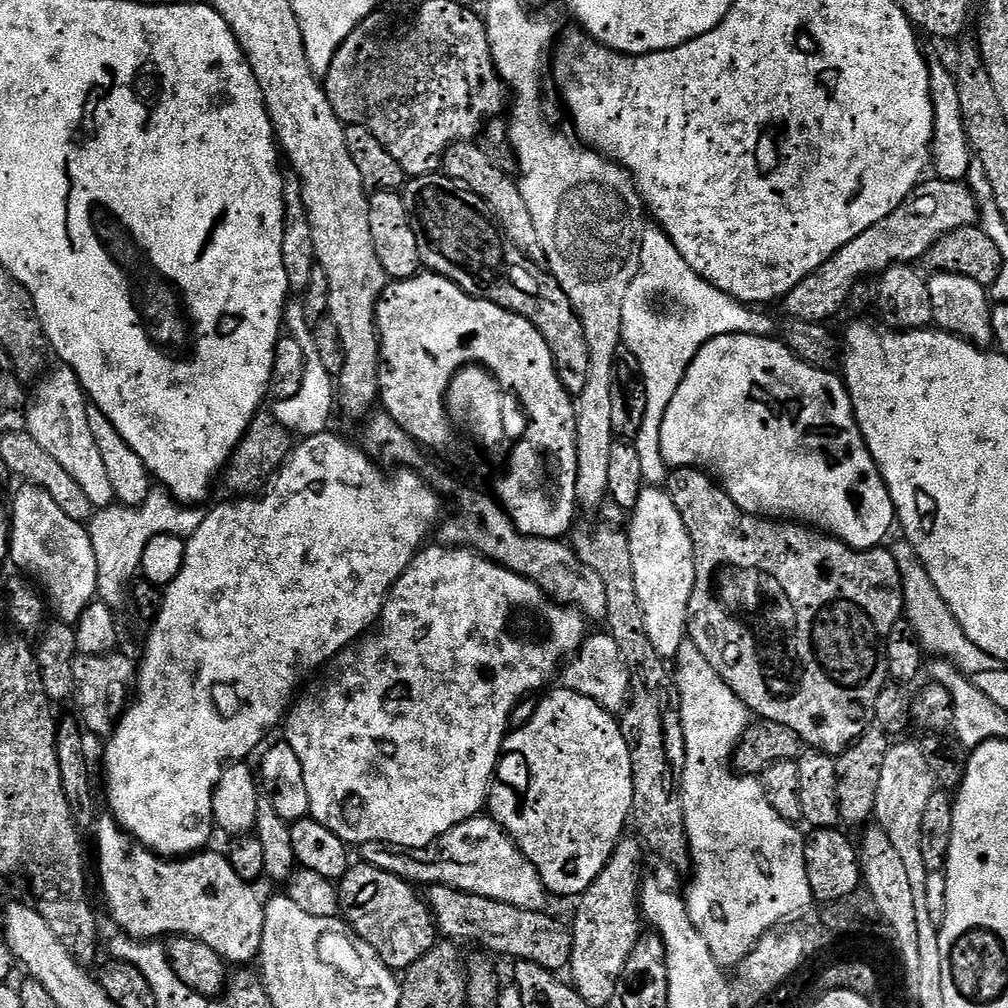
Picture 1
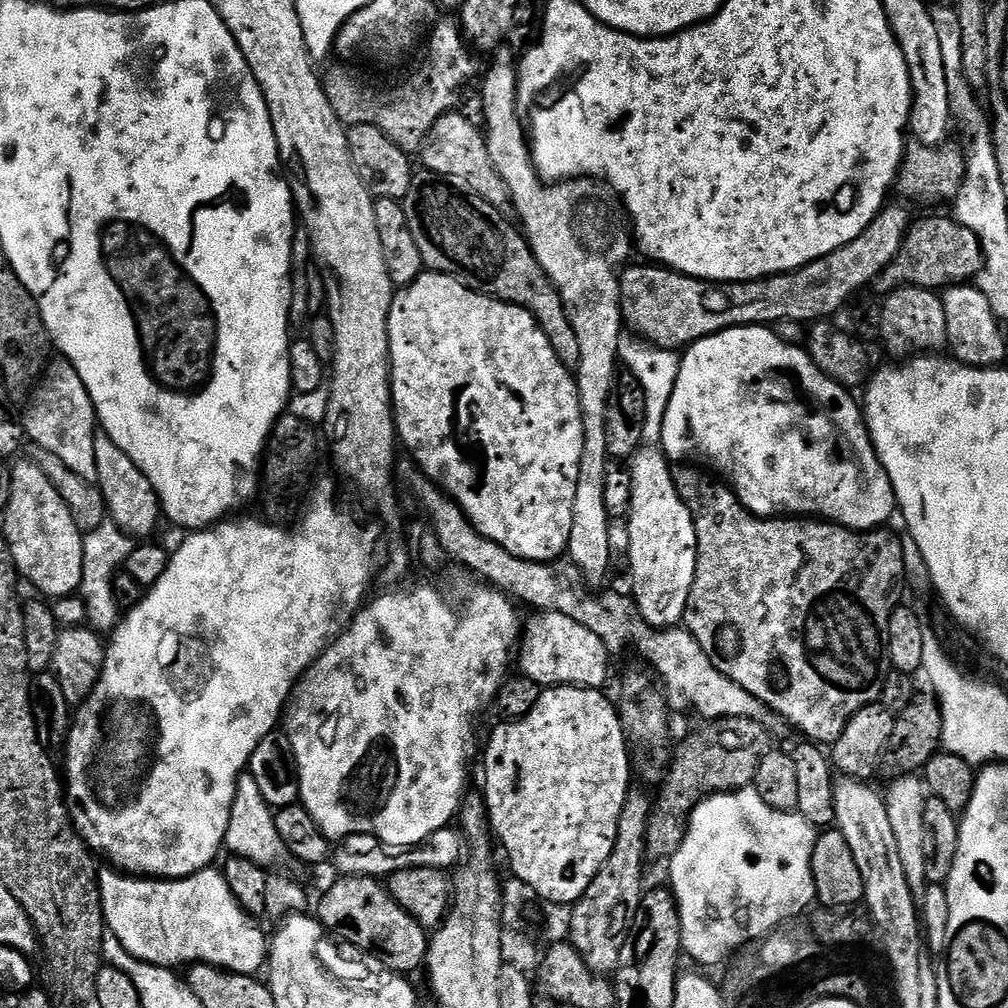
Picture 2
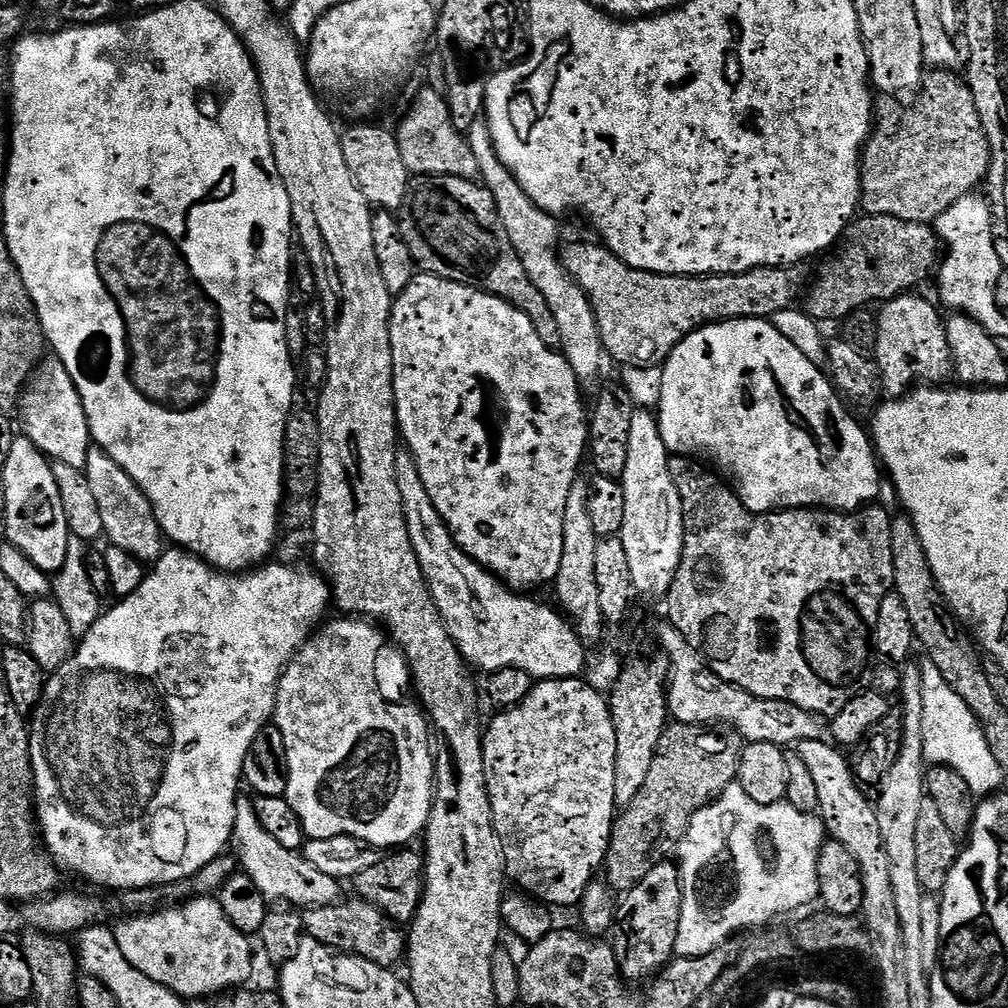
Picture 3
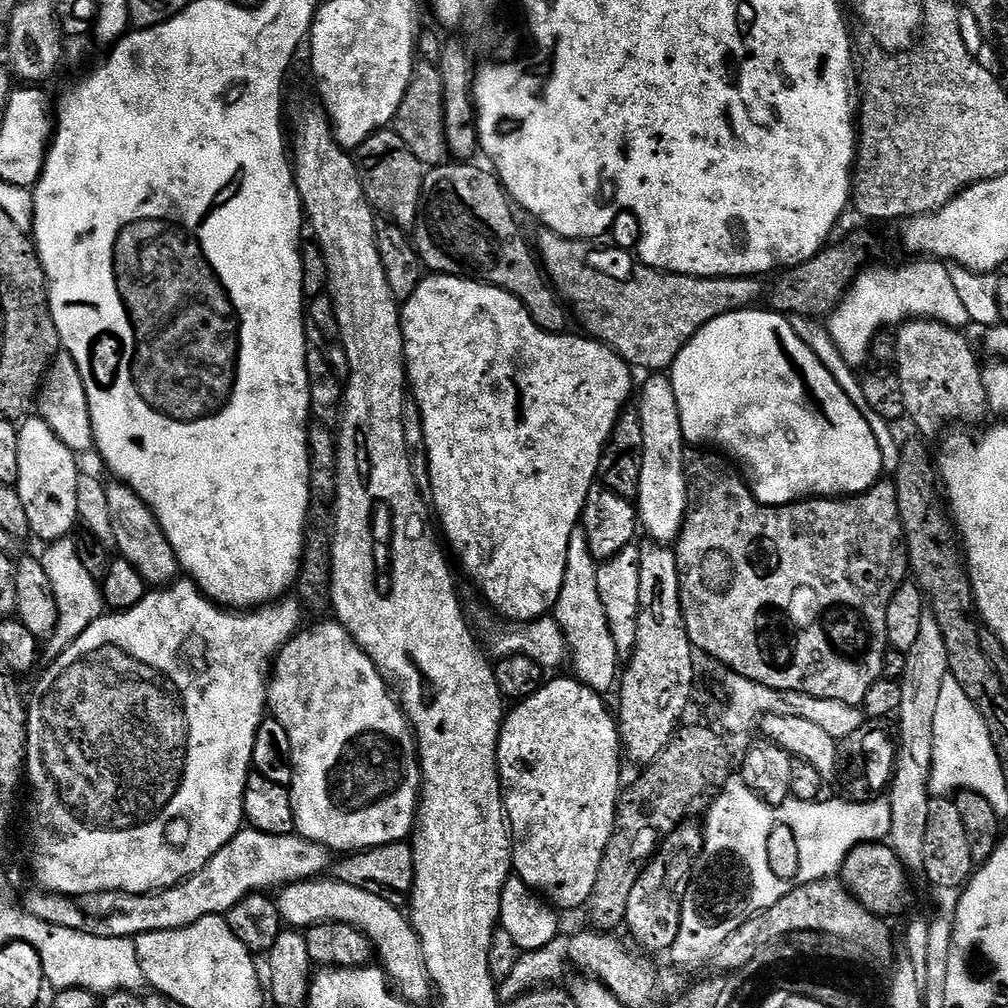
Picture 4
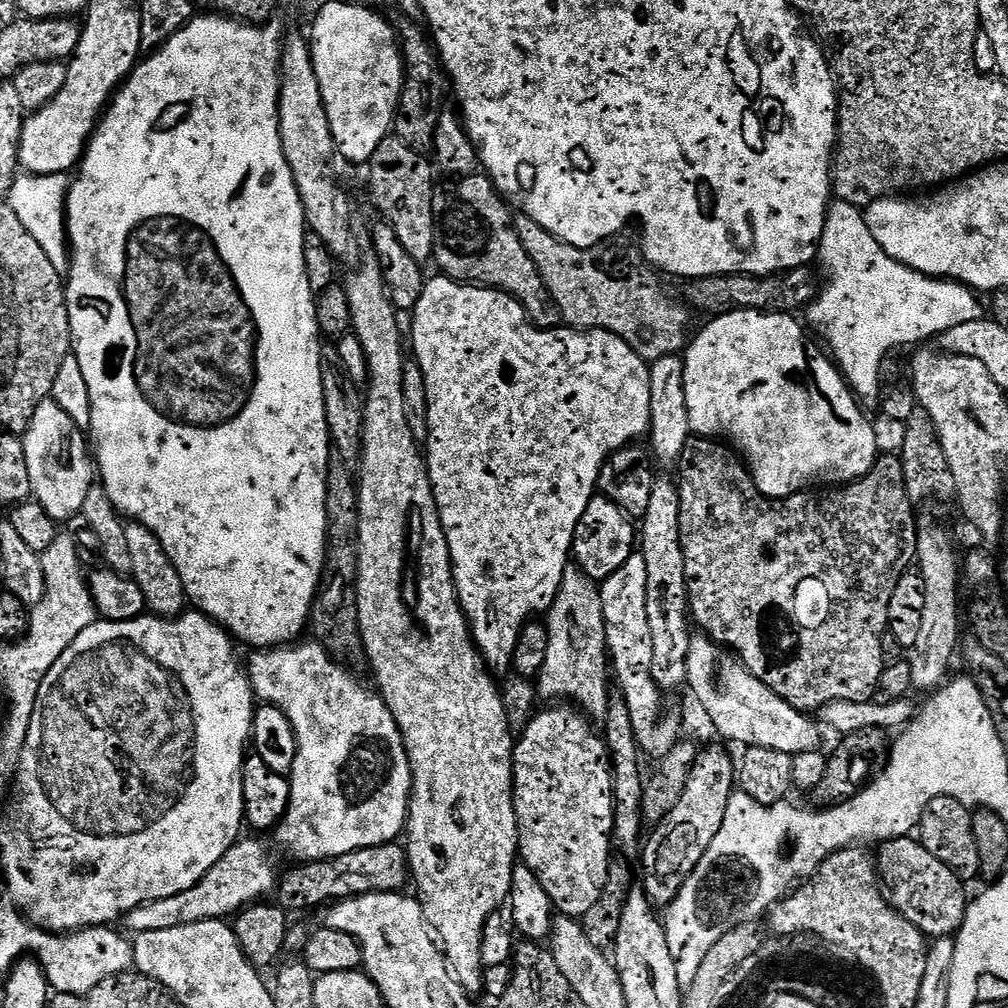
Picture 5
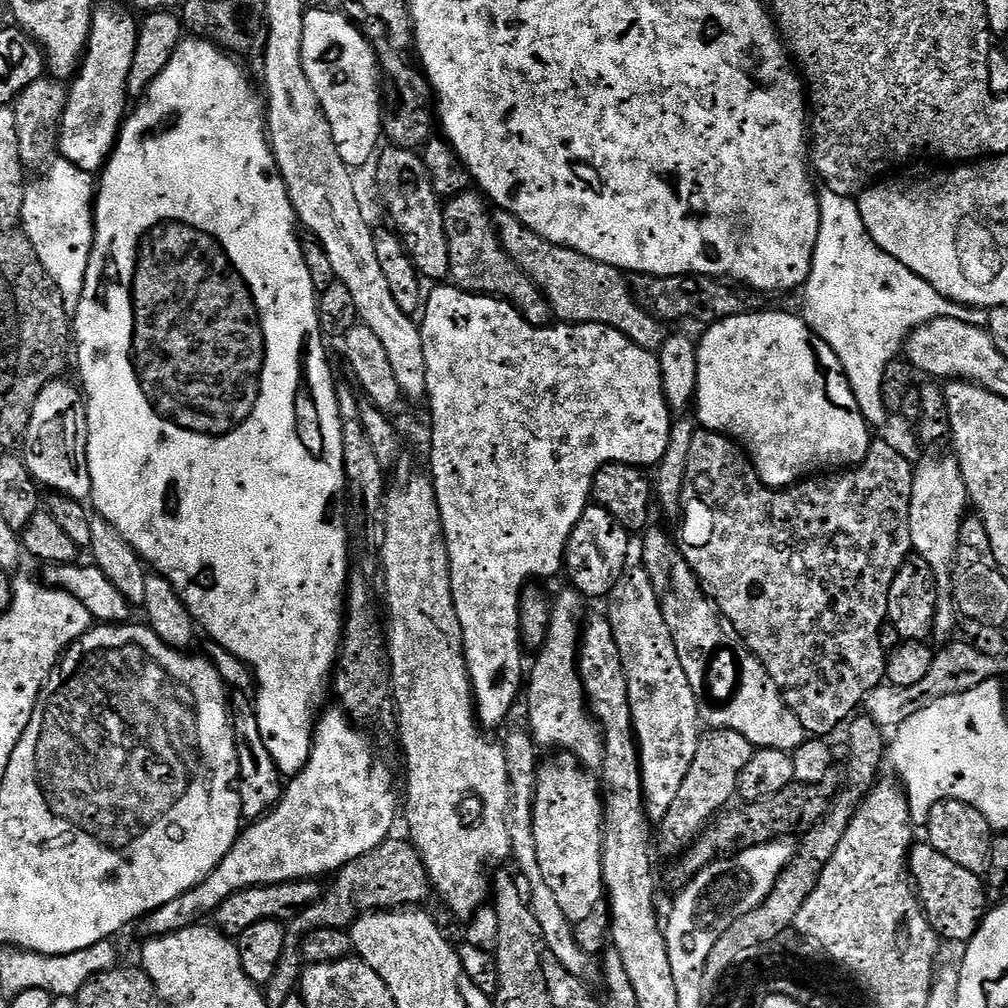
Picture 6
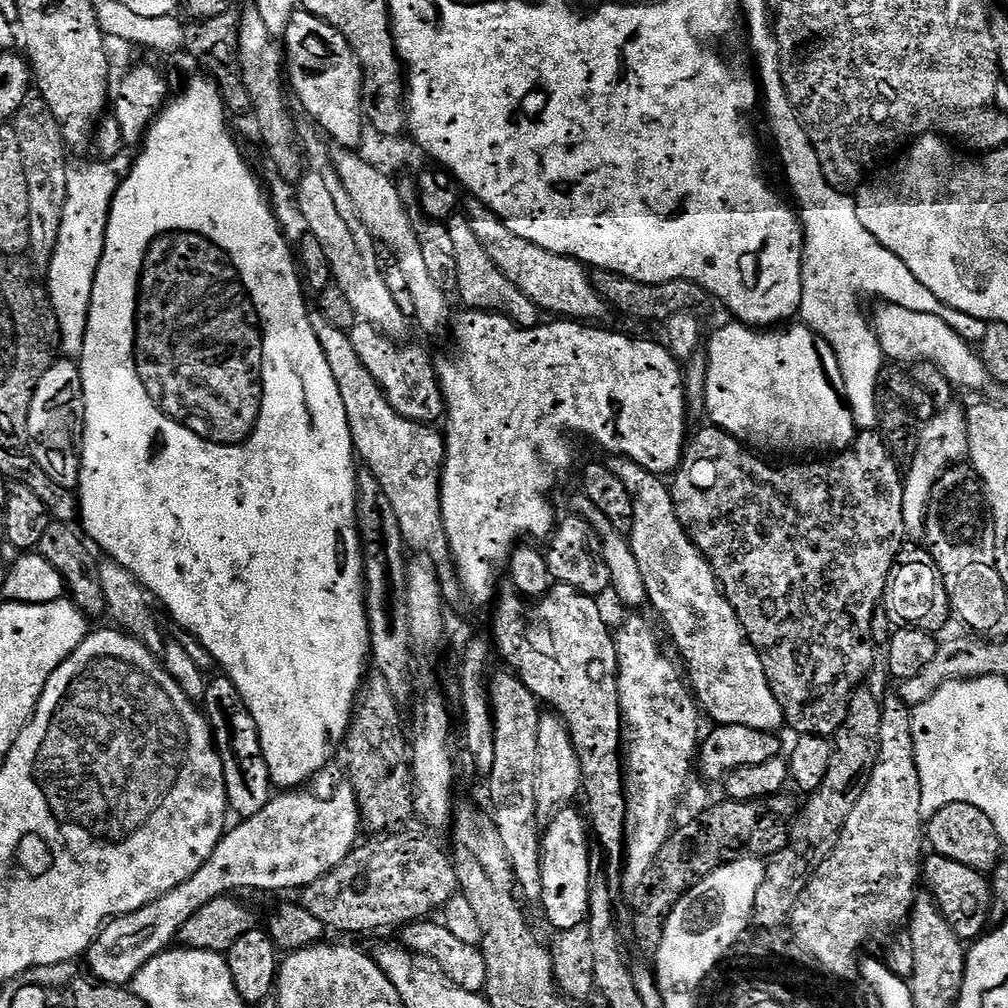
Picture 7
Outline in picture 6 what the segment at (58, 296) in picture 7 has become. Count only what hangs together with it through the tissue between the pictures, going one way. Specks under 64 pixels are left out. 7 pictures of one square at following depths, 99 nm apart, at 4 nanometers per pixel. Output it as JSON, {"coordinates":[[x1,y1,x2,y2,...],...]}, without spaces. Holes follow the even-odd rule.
{"coordinates":[[63,158,55,159,44,173,42,180,33,181,26,187,20,228,58,286,66,312,72,316,85,288,86,270,95,240,96,178,93,173]]}

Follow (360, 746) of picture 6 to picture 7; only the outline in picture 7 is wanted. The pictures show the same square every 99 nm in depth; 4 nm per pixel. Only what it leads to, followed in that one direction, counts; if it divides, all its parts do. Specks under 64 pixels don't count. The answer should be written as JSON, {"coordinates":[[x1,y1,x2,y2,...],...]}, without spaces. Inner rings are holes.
{"coordinates":[[344,782,333,796,328,796,325,800,304,791,308,790,288,790,283,794,273,795,270,803,258,810,258,814,236,822,240,824,233,823,218,842,214,854,210,854,208,861,194,875,186,878,186,882,174,886,174,890,162,894,162,898,142,906,142,910,134,910,125,916,115,916,108,921,86,953,88,968,93,972,89,973,101,984,131,985,138,970,142,970,142,966,146,966,146,962,150,962,150,958,154,958,159,952,166,952,173,947,186,922,190,922,190,918,194,918,194,914,198,914,202,906,214,902,214,898,232,893,240,894,243,888,253,888,256,892,284,892,287,888,303,890,308,884,334,870,351,854,361,839,359,836,362,833,362,821,356,791,348,782]]}

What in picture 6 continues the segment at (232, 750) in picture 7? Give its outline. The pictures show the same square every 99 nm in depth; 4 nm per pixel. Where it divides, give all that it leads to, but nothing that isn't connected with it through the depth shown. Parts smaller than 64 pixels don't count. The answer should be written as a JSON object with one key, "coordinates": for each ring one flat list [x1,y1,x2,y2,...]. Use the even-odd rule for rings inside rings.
{"coordinates":[[239,690,230,696,230,715,236,730,236,753,240,774,238,787,240,790,240,814,245,821,255,822,261,816,272,811,283,796,285,785,274,758,270,758,270,750,266,750,266,742,262,742,262,734,256,721,256,705,249,693]]}

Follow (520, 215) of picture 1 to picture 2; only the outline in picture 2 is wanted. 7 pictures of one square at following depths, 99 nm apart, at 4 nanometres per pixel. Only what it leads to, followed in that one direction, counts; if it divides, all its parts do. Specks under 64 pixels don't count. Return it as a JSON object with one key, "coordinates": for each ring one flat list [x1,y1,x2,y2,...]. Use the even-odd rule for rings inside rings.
{"coordinates":[[460,115,445,116,433,129,422,152,424,164,429,168,427,171,438,176,460,178,466,186,478,188,482,198,488,200,494,207,501,208,513,203,512,191,508,189,508,184,492,161,485,133,481,129,479,132,466,117]]}

